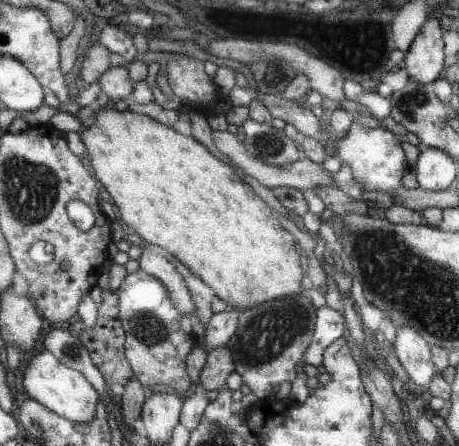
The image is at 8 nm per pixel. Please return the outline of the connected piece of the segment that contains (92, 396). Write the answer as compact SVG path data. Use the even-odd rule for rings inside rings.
M44 348L29 361L24 371L23 386L30 398L70 422L81 424L94 420L100 401L98 391L82 373L64 366L48 348Z

